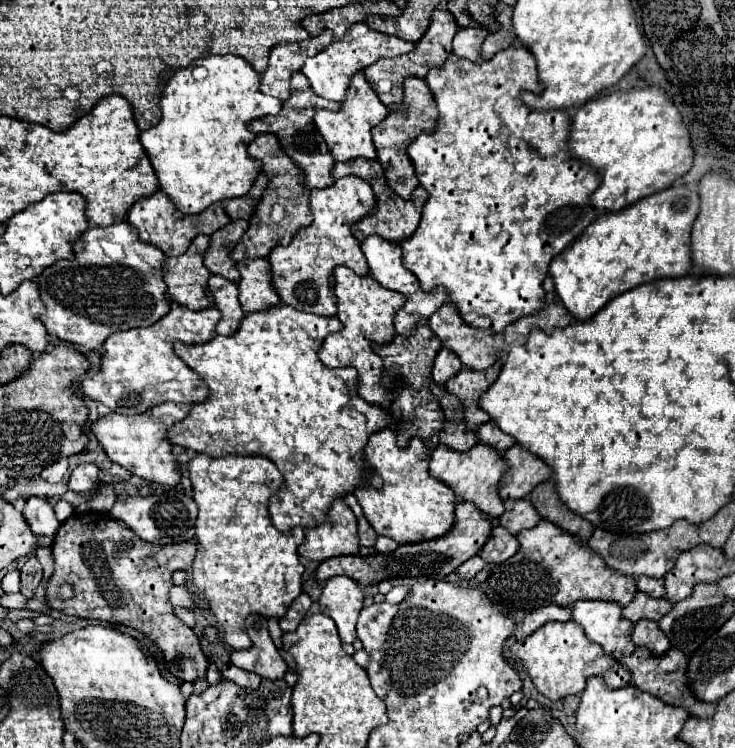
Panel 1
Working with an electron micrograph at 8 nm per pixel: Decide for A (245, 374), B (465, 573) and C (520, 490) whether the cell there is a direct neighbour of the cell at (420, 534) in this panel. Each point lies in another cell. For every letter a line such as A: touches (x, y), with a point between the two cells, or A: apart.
A: touches (365, 460)
B: apart
C: apart

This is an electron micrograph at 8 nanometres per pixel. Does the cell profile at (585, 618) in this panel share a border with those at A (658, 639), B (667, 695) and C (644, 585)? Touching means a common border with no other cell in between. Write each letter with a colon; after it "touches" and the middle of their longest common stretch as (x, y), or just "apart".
A: touches (631, 635)
B: touches (624, 652)
C: apart

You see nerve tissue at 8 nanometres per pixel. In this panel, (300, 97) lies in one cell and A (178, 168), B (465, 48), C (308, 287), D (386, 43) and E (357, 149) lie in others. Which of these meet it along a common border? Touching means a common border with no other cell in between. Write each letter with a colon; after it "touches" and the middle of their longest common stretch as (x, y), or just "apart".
A: touches (258, 118)
B: apart
C: touches (324, 187)
D: touches (314, 91)
E: touches (322, 136)

